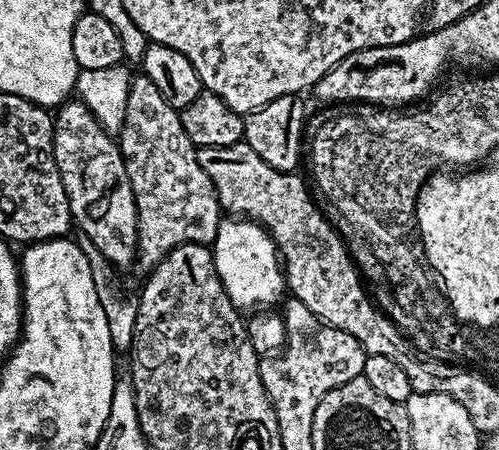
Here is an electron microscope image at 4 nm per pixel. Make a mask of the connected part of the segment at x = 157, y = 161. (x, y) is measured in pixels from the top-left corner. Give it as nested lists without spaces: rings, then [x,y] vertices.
[[[143,74],[132,77],[127,98],[127,114],[119,133],[121,153],[127,166],[127,174],[131,178],[133,193],[137,195],[137,258],[145,270],[152,270],[171,250],[184,244],[212,245],[213,239],[223,219],[223,209],[217,200],[217,191],[209,175],[199,166],[197,148],[187,138],[187,130],[183,130],[181,113],[173,108],[163,94],[159,94],[159,86],[151,82]]]

